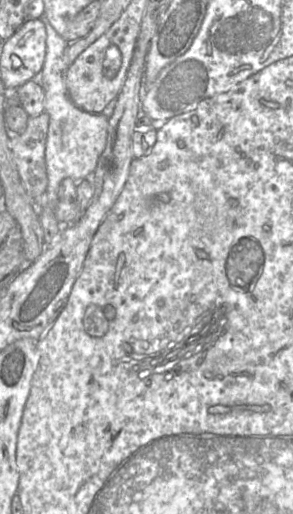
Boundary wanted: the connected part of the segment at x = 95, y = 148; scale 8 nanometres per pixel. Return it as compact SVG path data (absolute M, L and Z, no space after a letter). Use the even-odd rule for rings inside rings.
M44 16L42 18L38 18L38 19L42 19L44 24L46 25L46 34L47 34L47 37L46 37L46 57L45 57L44 66L43 66L43 69L42 69L40 75L39 75L39 78L43 84L44 91L45 91L45 112L49 115L49 127L48 127L48 134L47 134L46 148L45 148L45 161L46 161L47 176L48 176L48 186L47 186L47 190L46 190L47 206L49 208L51 208L51 210L54 212L56 209L56 206L58 204L58 191L59 191L59 187L60 187L61 183L66 178L71 178L75 182L81 181L83 179L86 180L87 176L90 173L94 172L96 165L97 165L97 162L98 162L98 159L99 159L100 155L102 154L102 152L104 151L105 146L106 146L107 134L108 134L108 117L106 117L102 113L95 114L95 113L85 112L85 111L81 110L80 108L78 108L77 106L75 106L72 103L72 101L69 99L68 94L67 94L66 83L65 83L65 73L66 73L66 70L69 66L67 66L63 61L63 54L64 54L64 51L68 45L68 42L57 33L57 31L51 26L49 21Z

